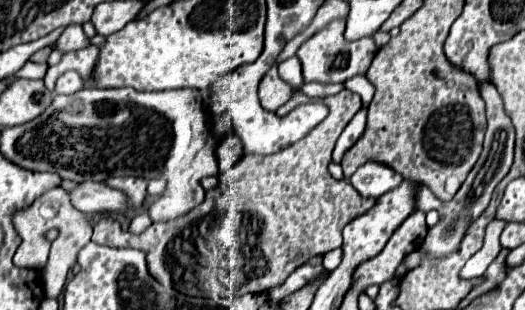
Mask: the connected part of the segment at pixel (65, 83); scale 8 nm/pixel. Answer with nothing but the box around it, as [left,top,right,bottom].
[54,72,84,94]

